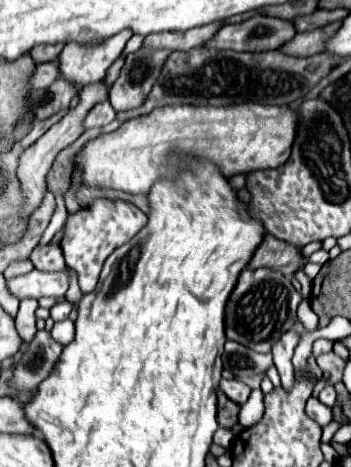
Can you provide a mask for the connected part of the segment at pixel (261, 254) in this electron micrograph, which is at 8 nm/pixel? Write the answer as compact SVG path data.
M265 233L261 245L255 249L251 261L247 263L247 269L267 267L267 269L275 269L283 273L285 277L291 277L301 267L301 259L303 255L297 247Z

